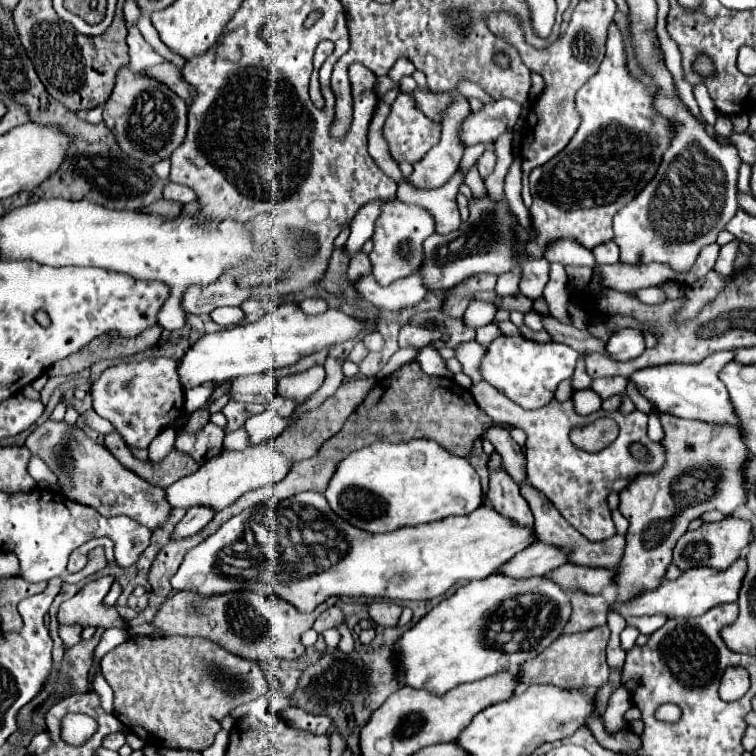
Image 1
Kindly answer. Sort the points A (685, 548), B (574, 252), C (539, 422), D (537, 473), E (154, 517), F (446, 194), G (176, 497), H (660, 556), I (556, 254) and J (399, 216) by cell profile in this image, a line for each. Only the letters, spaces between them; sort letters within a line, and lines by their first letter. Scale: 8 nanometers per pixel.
A
B I
C D
E
F
G
H
J

